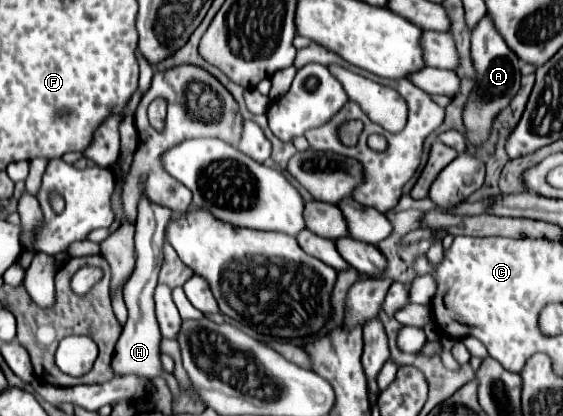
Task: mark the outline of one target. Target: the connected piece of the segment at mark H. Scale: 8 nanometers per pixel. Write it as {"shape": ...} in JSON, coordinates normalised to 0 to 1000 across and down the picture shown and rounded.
{"shape":[[[249,474],[245,483],[245,526],[242,526],[242,642],[231,661],[231,671],[220,685],[220,724],[227,738],[227,772],[220,781],[220,796],[206,825],[206,849],[199,858],[199,887],[202,901],[245,901],[256,906],[263,916],[288,906],[295,916],[295,925],[302,930],[309,959],[320,959],[320,930],[316,916],[309,911],[306,897],[291,892],[288,868],[284,868],[284,820],[288,820],[288,800],[277,772],[277,752],[274,752],[274,695],[277,695],[277,671],[281,671],[281,651],[288,637],[288,584],[291,584],[291,565],[295,565],[295,546],[306,526],[306,507],[277,493],[270,483],[263,483],[263,474]]]}

